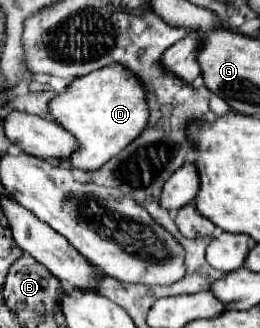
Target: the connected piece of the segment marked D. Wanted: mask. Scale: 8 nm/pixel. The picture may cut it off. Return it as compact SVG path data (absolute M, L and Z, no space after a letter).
M111 64L77 78L73 84L69 84L65 94L59 94L55 100L51 100L49 110L51 116L65 130L69 130L81 146L79 154L69 158L67 164L87 172L99 170L105 162L127 148L127 144L131 144L131 140L145 130L149 120L147 90L143 88L143 82L129 68L119 64Z

